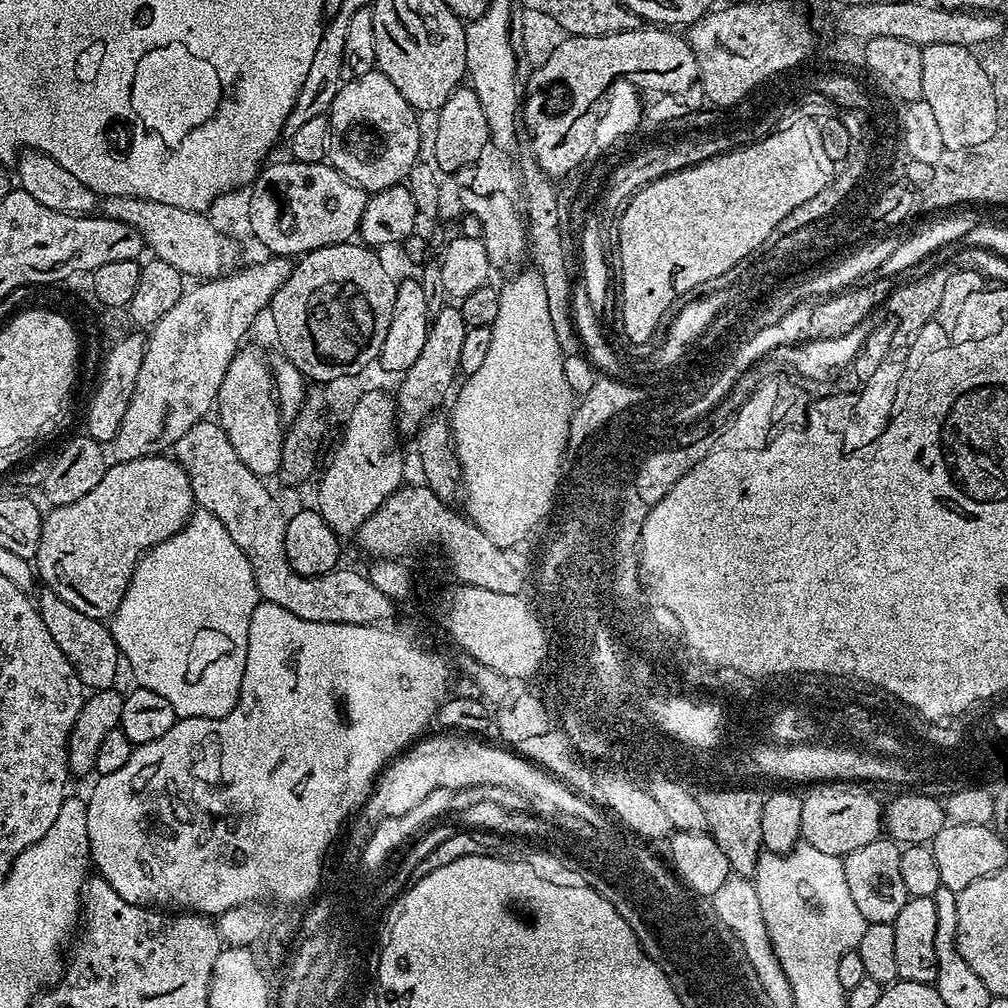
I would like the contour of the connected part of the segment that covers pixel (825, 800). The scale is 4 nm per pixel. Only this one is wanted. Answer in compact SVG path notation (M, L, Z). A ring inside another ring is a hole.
M823 782L809 787L809 792L802 796L800 835L803 843L822 850L822 854L843 858L858 850L858 846L881 839L881 801L876 801L864 788L867 787L856 782Z

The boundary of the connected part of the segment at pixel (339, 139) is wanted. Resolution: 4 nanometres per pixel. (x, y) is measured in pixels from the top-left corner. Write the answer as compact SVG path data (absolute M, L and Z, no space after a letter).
M379 70L344 81L327 117L332 127L327 163L369 194L404 182L421 155L418 113Z

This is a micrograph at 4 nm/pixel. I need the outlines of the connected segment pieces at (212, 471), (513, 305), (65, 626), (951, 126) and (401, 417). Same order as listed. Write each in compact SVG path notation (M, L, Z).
M210 418L200 420L172 445L172 454L176 462L186 470L187 477L190 478L193 501L203 511L214 514L226 527L226 532L230 534L234 544L246 554L251 572L254 574L256 589L259 590L260 597L265 603L280 606L284 610L288 610L290 614L295 614L298 618L308 622L366 625L382 624L389 621L386 619L392 614L393 601L382 594L368 580L365 573L337 568L332 572L327 572L326 575L302 577L293 571L289 566L285 548L287 513L283 512L279 502L266 488L265 484L267 483L240 460L234 447L230 444L225 430L217 421Z
M520 270L515 273L511 278L505 279L508 280L504 284L504 288L499 289L500 301L498 302L498 318L494 323L492 323L492 341L490 342L490 350L486 354L485 360L482 362L482 367L476 371L473 376L467 377L463 381L464 389L456 396L456 405L452 408L452 416L450 415L450 423L452 425L452 438L456 446L456 453L458 454L458 462L460 463L460 475L462 477L462 488L466 493L466 500L468 496L468 513L466 513L467 519L472 522L473 525L476 525L481 530L483 530L487 536L490 538L491 542L494 542L498 545L499 548L510 550L513 547L513 541L516 540L516 537L521 536L521 533L525 532L525 529L532 525L533 521L537 520L537 517L548 508L549 497L552 494L552 488L557 485L556 483L556 464L559 459L561 444L564 442L564 439L568 437L568 428L571 425L571 418L574 411L574 393L570 390L570 386L566 386L566 374L564 373L564 356L560 350L560 343L558 338L554 334L554 326L550 326L550 306L546 306L546 286L542 286L542 278L538 275L535 270Z
M47 590L41 591L41 593L38 607L42 622L46 622L46 630L50 630L50 638L54 638L54 642L58 642L62 654L66 654L70 666L74 666L85 689L99 690L113 687L117 683L115 680L116 675L120 672L120 664L122 668L122 657L120 647L112 637L111 627L94 618L86 618L86 614L74 610L74 606L70 606L70 602L62 602L62 598L58 598L58 594Z
M927 45L922 51L923 99L930 102L947 151L966 151L993 137L998 109L990 80L975 51L962 46Z
M459 307L444 308L437 315L433 315L425 345L422 346L417 361L410 366L410 370L401 375L398 390L394 392L397 429L403 435L406 433L410 436L418 432L424 421L439 409L437 407L445 398L454 378L457 379L466 332Z

